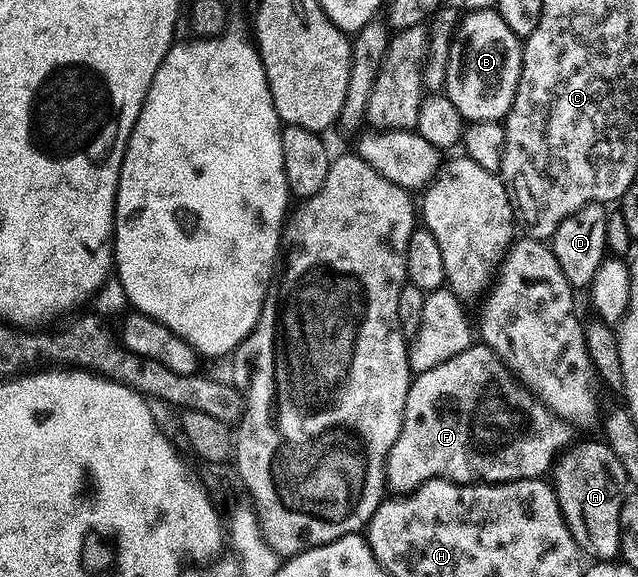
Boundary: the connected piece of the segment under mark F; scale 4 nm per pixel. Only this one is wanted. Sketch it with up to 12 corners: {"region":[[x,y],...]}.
{"region":[[484,343],[416,374],[385,460],[390,490],[541,479],[574,427],[539,409],[523,443],[473,435]]}

